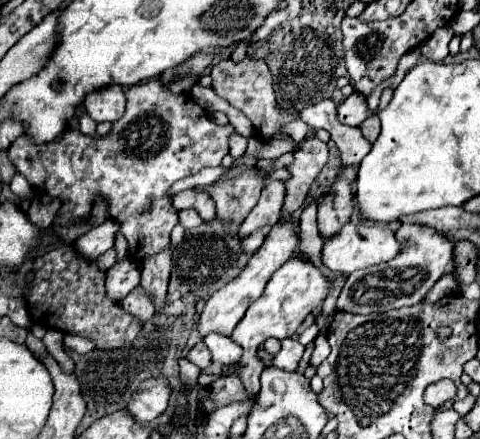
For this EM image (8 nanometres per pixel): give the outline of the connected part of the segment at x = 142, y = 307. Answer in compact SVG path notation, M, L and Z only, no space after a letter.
M136 289L132 291L126 299L122 299L118 303L122 309L126 309L126 313L134 315L140 319L140 323L144 325L148 319L152 319L154 315L154 305L150 301L150 295L144 291L144 289Z

